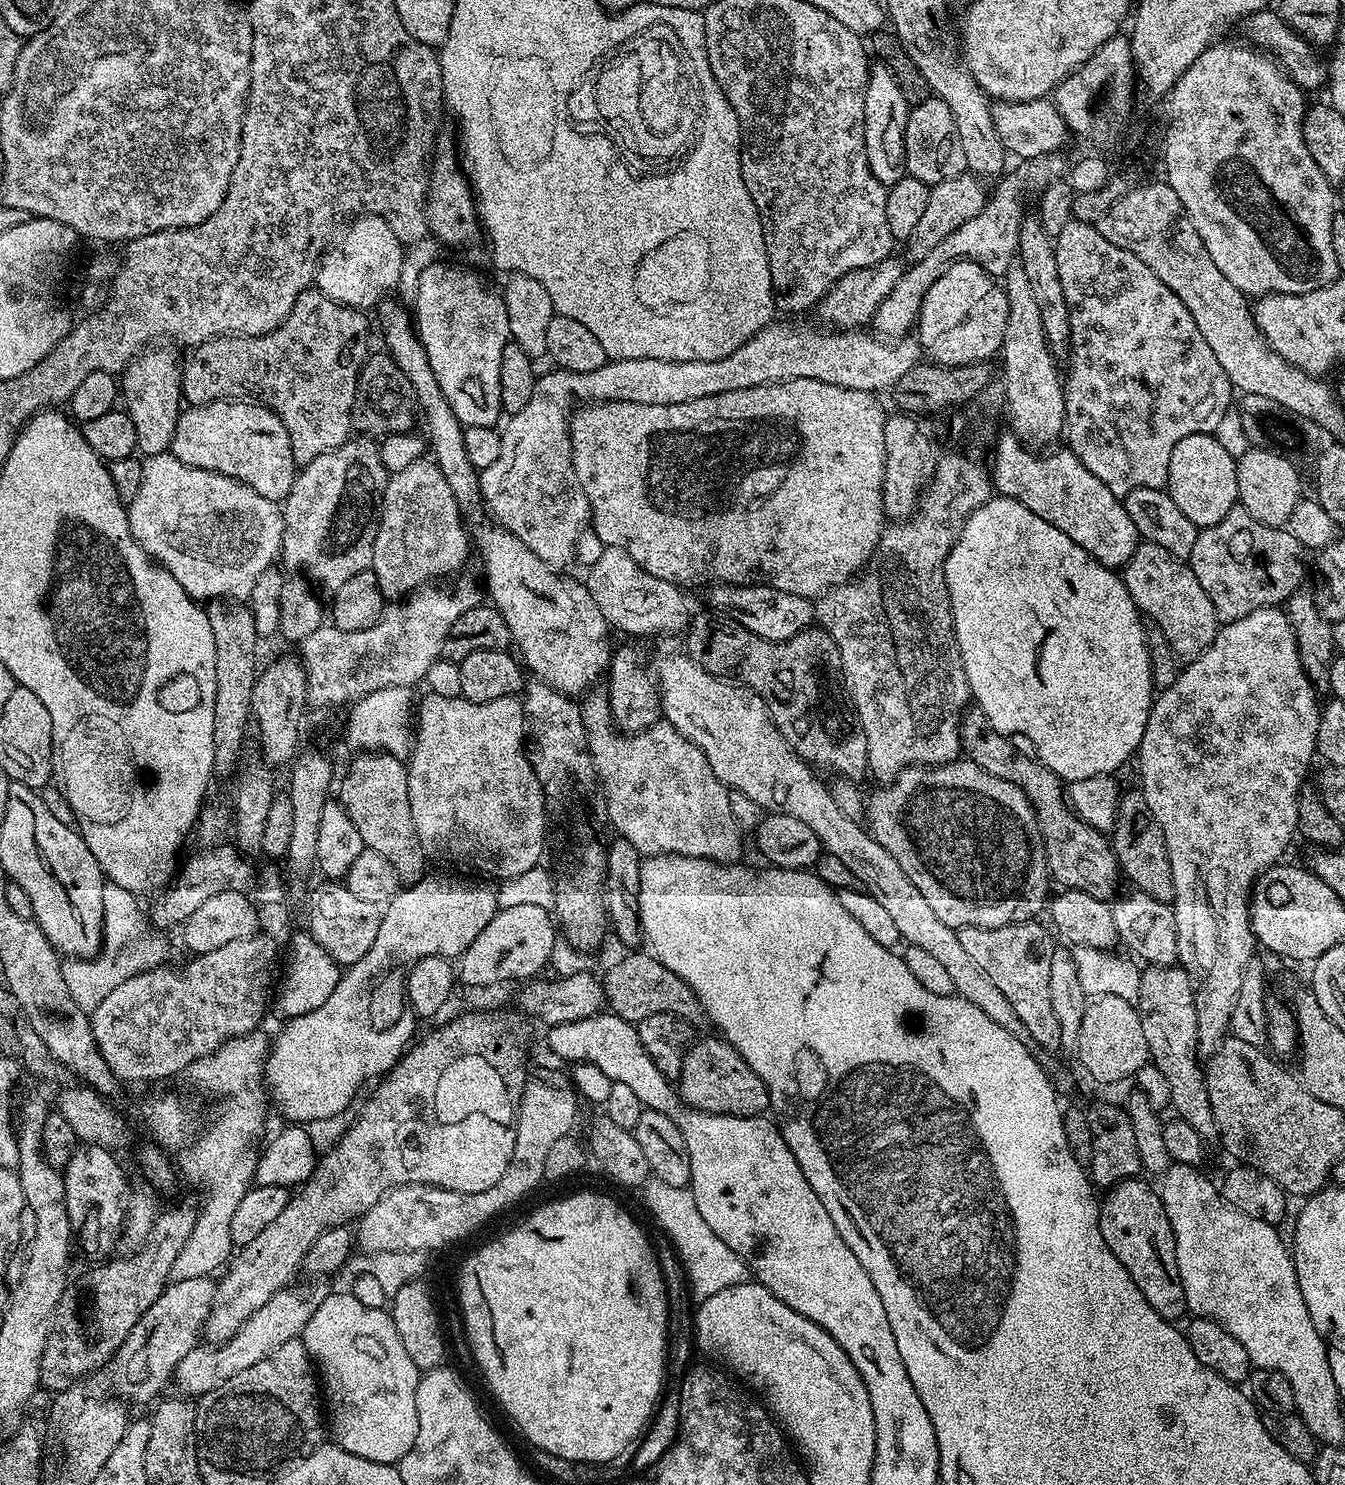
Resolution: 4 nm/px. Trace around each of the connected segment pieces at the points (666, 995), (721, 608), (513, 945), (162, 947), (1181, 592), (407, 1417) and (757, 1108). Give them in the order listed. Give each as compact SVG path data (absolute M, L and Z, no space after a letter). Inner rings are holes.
M632 950L621 958L617 964L608 968L608 973L602 976L602 987L607 1011L626 1022L638 1025L642 1018L650 1018L650 1014L674 1014L682 1018L689 1026L709 1023L698 994L674 970L666 970L662 962L644 950Z
M718 584L707 589L708 604L713 613L723 614L729 620L738 622L750 630L750 634L758 634L758 638L766 638L770 642L786 642L794 638L805 628L813 627L816 620L816 606L809 597L798 594L786 594L782 590L774 590L765 584Z
M536 905L500 908L494 918L458 957L458 980L472 988L488 988L507 980L528 982L539 977L548 964L558 940L553 913ZM460 963L460 964L459 964Z
M108 882L102 890L102 906L104 907L104 943L95 958L83 962L64 964L62 978L66 978L66 987L70 990L70 998L78 1002L78 1006L86 1013L92 1013L100 1005L102 998L122 986L130 978L140 972L154 970L167 965L172 956L172 944L165 933L150 927L146 912L140 909L141 897L122 886Z
M1140 542L1122 569L1122 579L1132 601L1164 631L1177 657L1195 658L1212 645L1218 631L1214 602L1210 602L1202 582L1194 578L1194 570L1185 561L1170 554L1170 550L1162 550L1162 546Z
M351 1291L336 1292L325 1295L324 1300L318 1306L318 1310L314 1310L314 1314L310 1318L310 1322L306 1322L304 1334L302 1337L309 1356L312 1357L315 1367L318 1369L319 1375L322 1377L322 1396L326 1401L326 1416L332 1419L332 1432L335 1443L339 1444L350 1454L354 1454L358 1458L366 1458L370 1462L382 1462L389 1466L395 1465L400 1461L406 1453L416 1444L418 1438L418 1406L416 1405L416 1391L418 1390L418 1382L422 1375L419 1368L414 1366L414 1362L410 1362L410 1354L406 1354L406 1346L402 1346L402 1338L398 1338L398 1330L393 1322L391 1315L384 1308L371 1308L370 1306L362 1306L362 1302L358 1302L358 1298L353 1296Z
M713 1034L705 1040L697 1039L688 1045L688 1052L684 1055L678 1091L683 1103L689 1108L697 1108L710 1114L723 1116L763 1116L769 1111L768 1091L750 1070L750 1066L734 1050L734 1046L719 1035Z

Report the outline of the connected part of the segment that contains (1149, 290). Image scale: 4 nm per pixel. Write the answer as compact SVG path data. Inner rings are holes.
M1076 219L1066 222L1054 243L1070 324L1068 377L1066 374L1062 380L1067 451L1075 454L1106 490L1121 498L1130 490L1164 488L1174 446L1190 434L1215 433L1222 414L1233 407L1232 383L1214 358L1214 350L1194 326L1190 310L1142 258L1106 242L1097 225Z

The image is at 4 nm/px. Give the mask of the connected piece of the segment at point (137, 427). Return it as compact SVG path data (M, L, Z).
M168 346L145 348L129 362L118 380L123 411L134 422L136 452L144 458L171 449L174 426L182 411L182 360L171 350Z

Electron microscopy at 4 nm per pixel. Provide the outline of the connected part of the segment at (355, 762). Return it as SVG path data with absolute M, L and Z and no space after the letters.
M361 752L351 757L352 765L348 768L348 773L344 776L344 781L339 781L338 792L340 788L340 796L338 795L338 803L344 807L346 814L350 814L350 822L354 822L354 826L358 826L358 834L362 834L362 842L365 848L370 850L378 850L378 854L382 854L385 858L390 858L390 866L394 866L394 870L398 872L398 878L400 879L401 885L407 886L418 882L426 875L426 857L422 850L422 842L418 842L418 830L414 830L414 814L410 814L410 794L408 793L408 770L405 761L394 758L390 754L385 752Z

